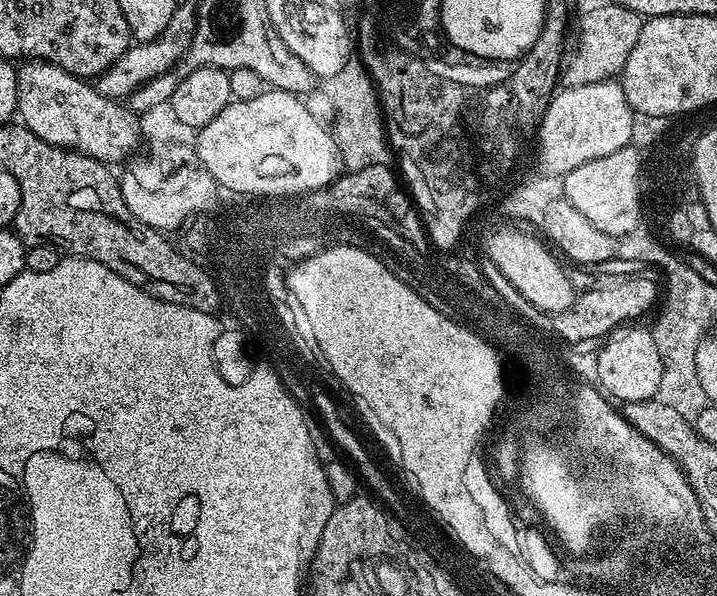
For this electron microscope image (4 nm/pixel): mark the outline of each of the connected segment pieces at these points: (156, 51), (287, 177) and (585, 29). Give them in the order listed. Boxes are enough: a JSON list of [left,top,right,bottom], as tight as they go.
[[94,3,198,102],[194,90,342,198],[562,2,645,87]]

